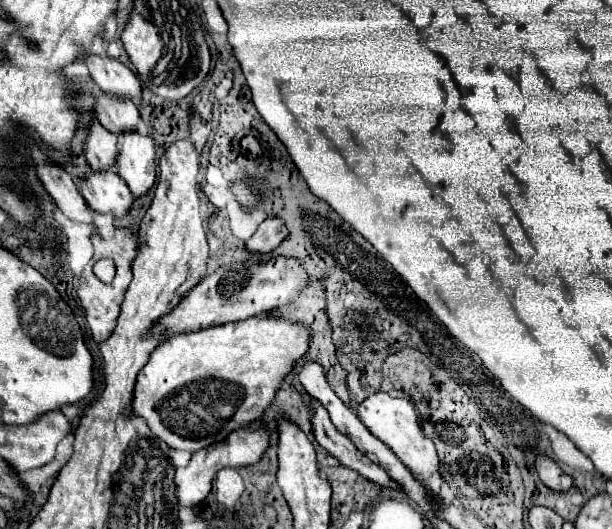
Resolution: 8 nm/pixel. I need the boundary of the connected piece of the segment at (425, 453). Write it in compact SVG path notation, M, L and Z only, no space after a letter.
M401 391L375 393L375 395L367 397L363 403L359 403L357 417L375 437L379 437L385 445L389 445L389 449L401 459L403 465L407 465L413 473L419 473L423 479L427 479L433 499L439 499L439 485L443 483L443 479L439 475L439 457L437 457L435 445L431 443L431 439L427 439L421 433L419 413L415 409L415 403L411 401L411 397L407 397Z

